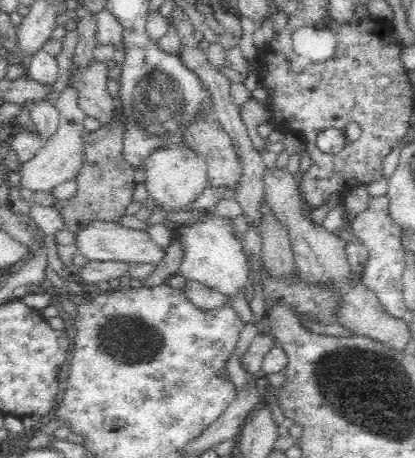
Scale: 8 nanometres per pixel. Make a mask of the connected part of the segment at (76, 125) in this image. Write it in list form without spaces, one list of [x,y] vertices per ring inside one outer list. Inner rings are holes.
[[[65,88],[65,92],[61,92],[61,98],[57,102],[57,110],[59,110],[59,120],[57,120],[57,134],[47,140],[43,144],[43,148],[39,150],[39,154],[25,162],[19,170],[21,176],[21,188],[33,190],[37,192],[53,192],[53,188],[59,182],[65,180],[75,180],[75,174],[81,166],[81,138],[83,138],[83,120],[85,120],[85,112],[81,110],[79,102],[77,102],[77,92],[73,88]]]

